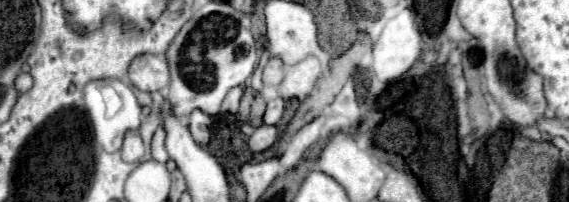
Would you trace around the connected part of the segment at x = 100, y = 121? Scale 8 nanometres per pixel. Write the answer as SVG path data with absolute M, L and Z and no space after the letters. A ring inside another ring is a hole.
M95 79L95 81L89 81L85 85L83 99L85 99L87 113L91 117L91 123L93 123L95 139L109 153L121 149L123 137L125 137L127 131L137 131L141 127L141 105L137 103L133 87L127 81L121 81L121 79Z

